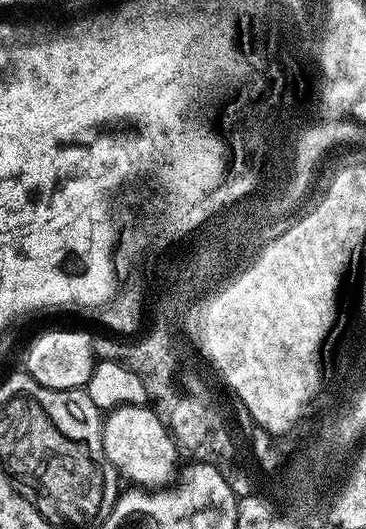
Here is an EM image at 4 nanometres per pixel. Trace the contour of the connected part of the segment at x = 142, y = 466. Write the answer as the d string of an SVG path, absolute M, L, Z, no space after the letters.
M127 404L121 408L111 409L104 416L104 449L106 458L115 466L117 473L129 480L129 485L139 486L144 490L160 490L171 485L176 476L176 452L178 445L172 438L165 424L156 419L155 411L143 404Z

